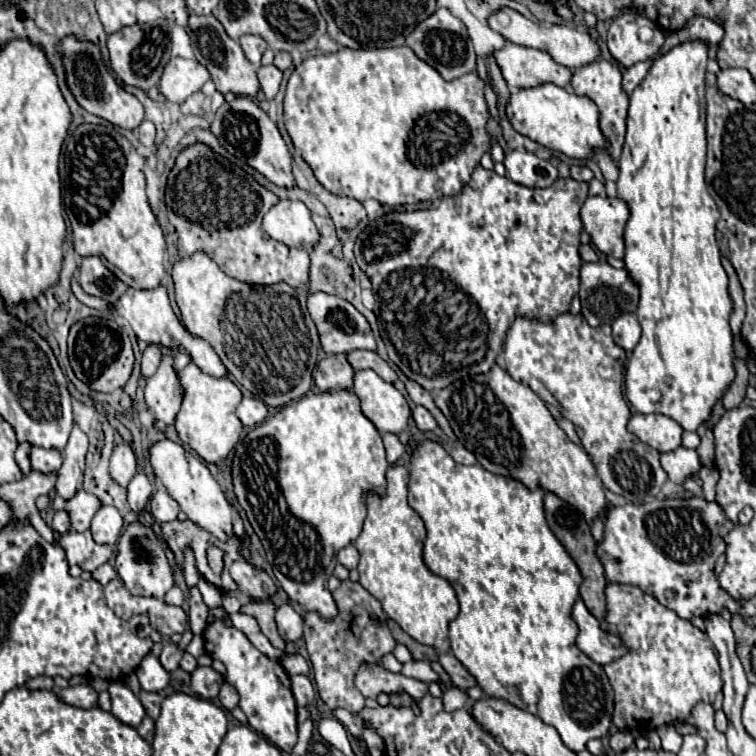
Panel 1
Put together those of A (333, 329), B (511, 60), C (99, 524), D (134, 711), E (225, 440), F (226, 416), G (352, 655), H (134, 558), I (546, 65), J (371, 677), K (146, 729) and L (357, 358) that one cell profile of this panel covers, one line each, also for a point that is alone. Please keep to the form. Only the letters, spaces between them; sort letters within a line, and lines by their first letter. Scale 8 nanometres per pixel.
A
B I
C
D
E F
G
H
J
K
L

